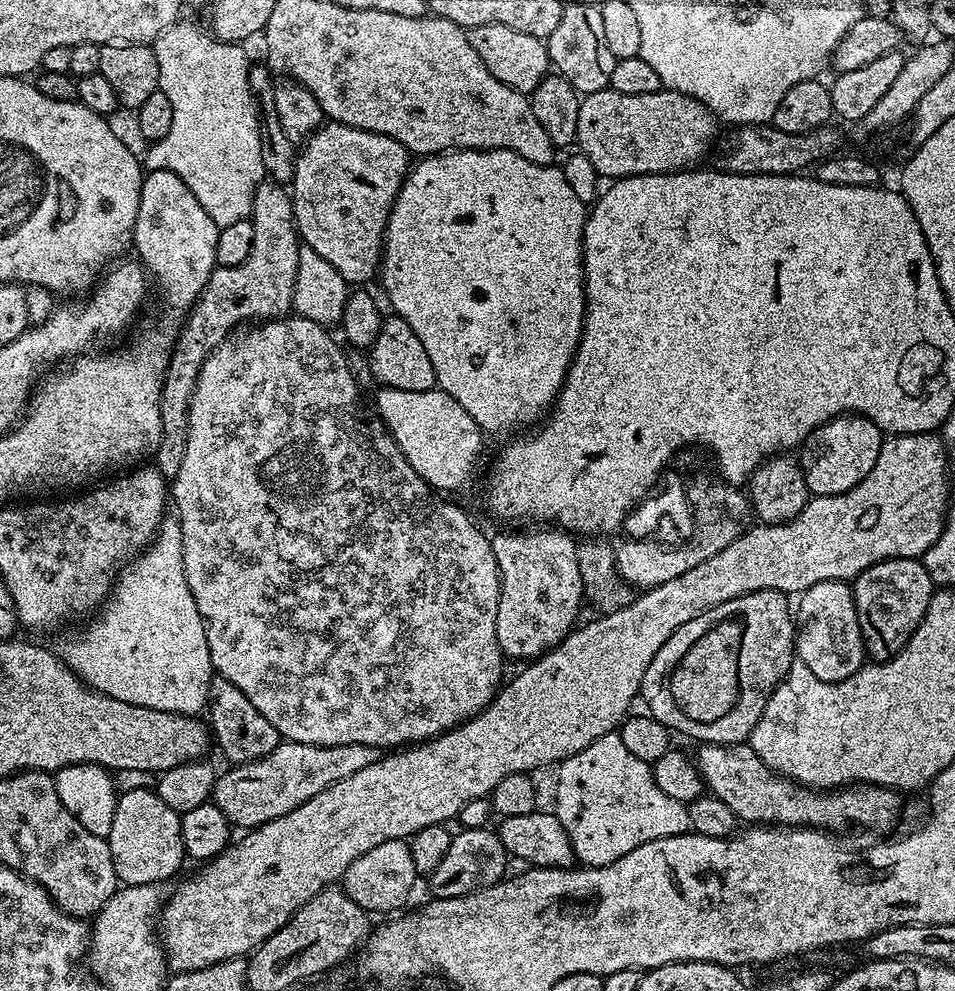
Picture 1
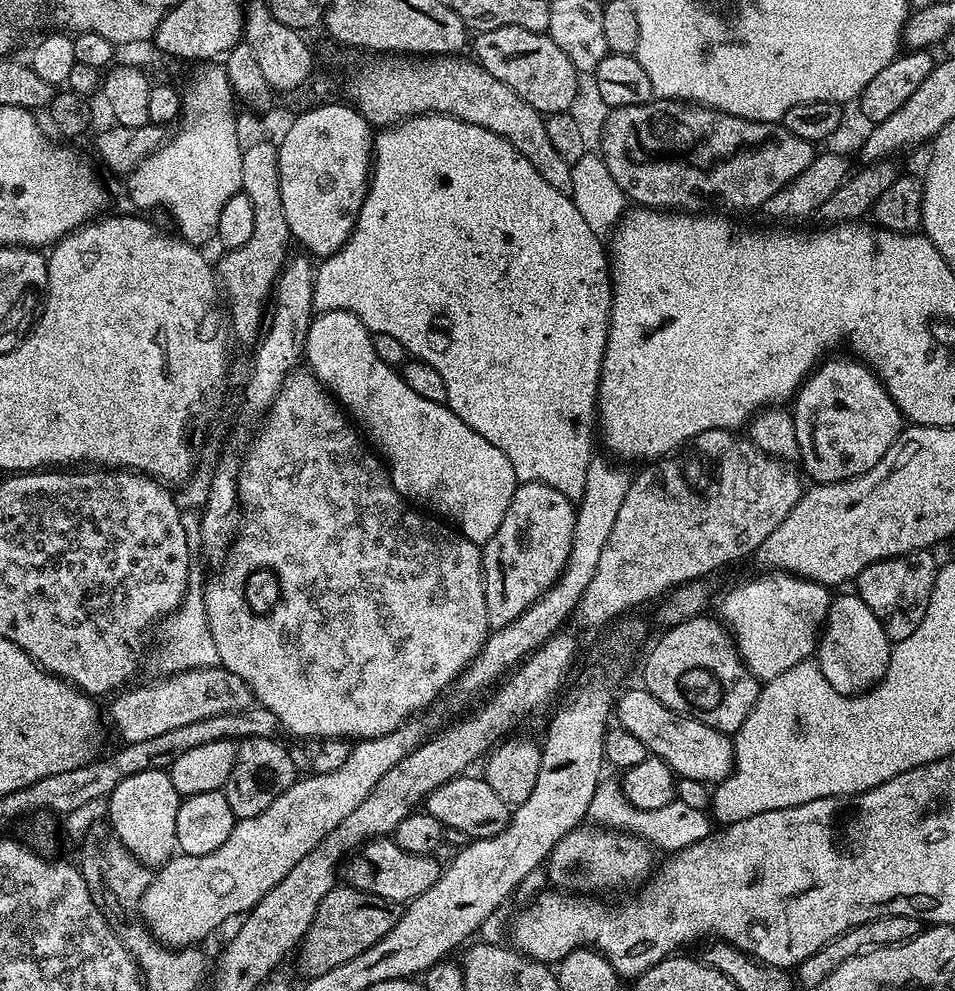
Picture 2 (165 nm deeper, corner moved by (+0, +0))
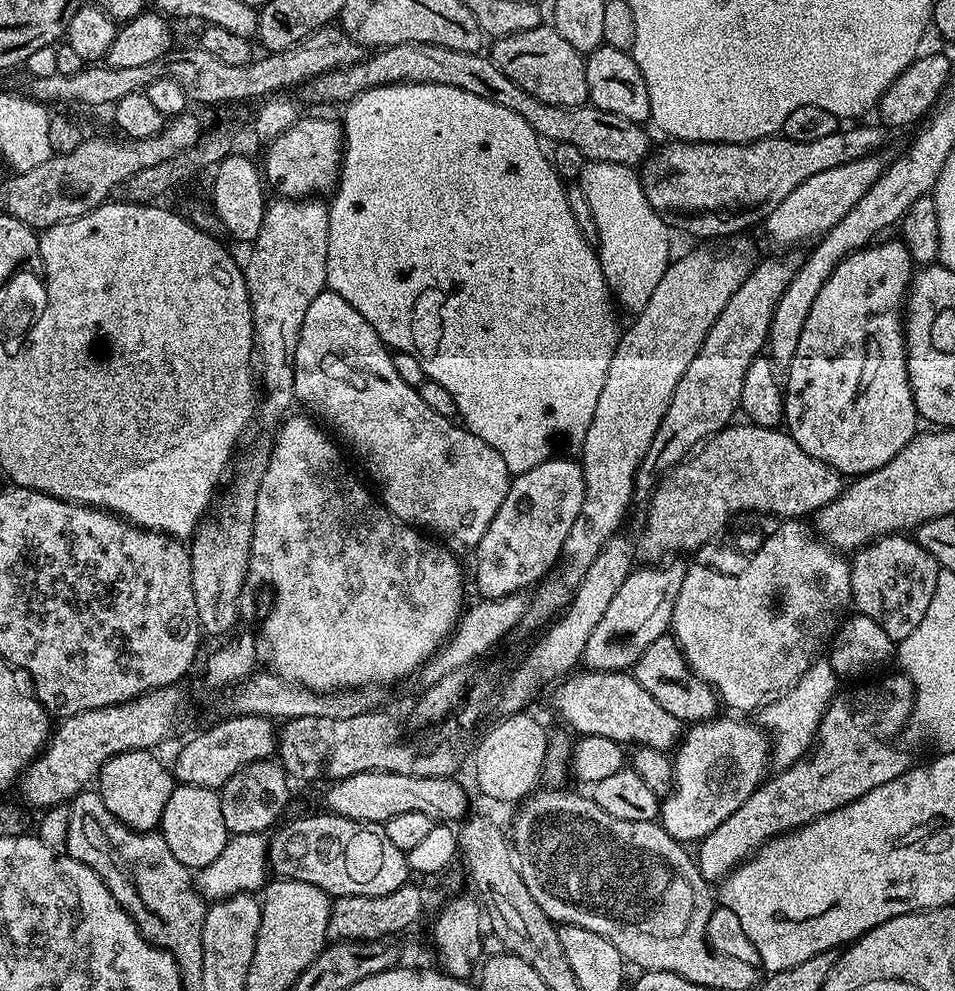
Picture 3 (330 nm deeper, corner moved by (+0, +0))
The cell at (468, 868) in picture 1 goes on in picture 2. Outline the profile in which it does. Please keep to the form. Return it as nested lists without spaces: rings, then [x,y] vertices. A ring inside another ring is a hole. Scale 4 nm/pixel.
[[[377,838],[368,841],[347,861],[347,864],[349,863],[347,883],[378,898],[391,900],[393,904],[403,905],[407,901],[418,898],[418,894],[426,894],[426,890],[430,890],[430,886],[438,882],[442,864],[439,864],[436,859],[435,855],[410,854],[402,850],[402,846],[398,846],[395,839]]]

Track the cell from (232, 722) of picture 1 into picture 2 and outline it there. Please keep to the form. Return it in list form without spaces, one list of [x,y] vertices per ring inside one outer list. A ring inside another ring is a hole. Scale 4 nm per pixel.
[[[257,736],[245,737],[237,745],[234,766],[222,791],[237,820],[245,820],[262,814],[262,810],[266,810],[274,798],[286,794],[286,790],[297,778],[293,759],[281,741]]]

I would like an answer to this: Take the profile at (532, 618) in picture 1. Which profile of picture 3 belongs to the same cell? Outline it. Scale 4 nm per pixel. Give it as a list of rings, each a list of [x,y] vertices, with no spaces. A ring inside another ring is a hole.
[[[560,459],[547,460],[534,466],[534,470],[526,470],[511,477],[508,493],[502,506],[498,506],[498,514],[494,514],[494,522],[490,522],[486,534],[482,534],[482,542],[474,550],[476,588],[483,599],[500,600],[503,596],[523,593],[523,588],[531,589],[539,585],[557,567],[564,550],[566,534],[570,534],[570,526],[574,526],[574,518],[578,518],[582,510],[584,497],[583,467],[577,461],[575,464],[572,460]]]

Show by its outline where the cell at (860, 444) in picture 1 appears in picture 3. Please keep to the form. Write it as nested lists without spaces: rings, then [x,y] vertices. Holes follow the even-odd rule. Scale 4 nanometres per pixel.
[[[896,238],[888,240],[885,244],[873,242],[866,248],[860,248],[852,252],[830,274],[826,286],[818,290],[818,298],[814,298],[814,306],[810,306],[810,318],[806,318],[806,326],[802,326],[798,338],[798,350],[794,350],[794,358],[786,370],[786,387],[784,388],[784,424],[789,436],[810,454],[818,462],[830,466],[845,478],[864,476],[868,472],[878,470],[886,466],[901,450],[917,435],[916,420],[918,413],[916,403],[912,397],[912,387],[908,377],[908,349],[904,346],[904,316],[902,313],[906,308],[908,299],[908,285],[912,282],[914,265],[912,255],[906,250],[906,246]]]

